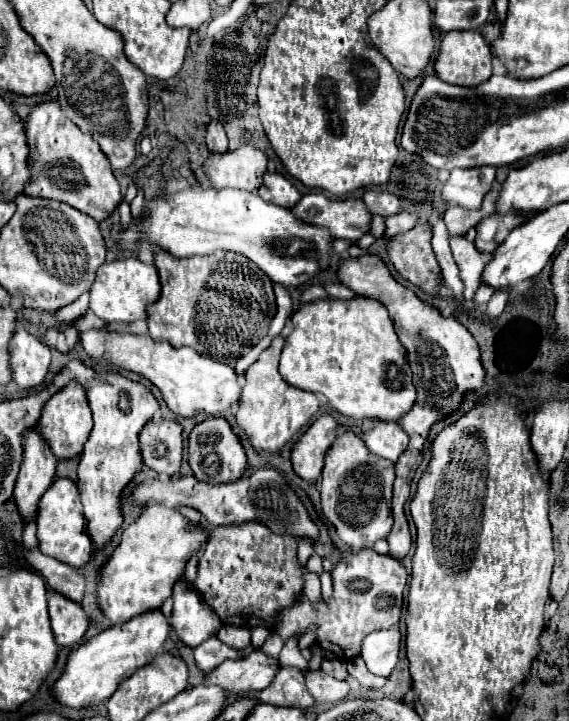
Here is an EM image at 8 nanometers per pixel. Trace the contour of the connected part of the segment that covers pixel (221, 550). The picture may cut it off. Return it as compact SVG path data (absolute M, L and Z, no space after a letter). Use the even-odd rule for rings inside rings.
M249 520L235 526L217 526L209 534L203 556L199 558L199 572L193 586L197 592L201 592L205 602L217 612L223 624L245 626L249 630L255 626L273 628L279 608L291 604L303 588L301 576L305 568L299 566L295 554L297 554L297 540L293 540L293 536L275 534L257 520Z

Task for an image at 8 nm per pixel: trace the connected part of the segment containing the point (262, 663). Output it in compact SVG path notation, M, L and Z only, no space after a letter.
M253 652L253 656L247 656L245 660L225 660L205 674L203 682L207 686L219 686L229 694L247 694L267 688L277 670L277 660L269 660L269 656L261 656L261 652Z

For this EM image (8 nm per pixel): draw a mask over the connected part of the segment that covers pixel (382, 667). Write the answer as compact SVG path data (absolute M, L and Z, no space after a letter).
M399 628L371 632L365 638L361 658L365 660L369 672L377 676L389 676L399 660L399 646L401 646Z

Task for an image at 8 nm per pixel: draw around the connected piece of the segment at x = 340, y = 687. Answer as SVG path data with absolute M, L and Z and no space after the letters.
M315 670L315 672L307 672L307 690L313 694L317 704L331 704L337 702L341 698L345 698L349 694L349 684L335 680L333 676Z

